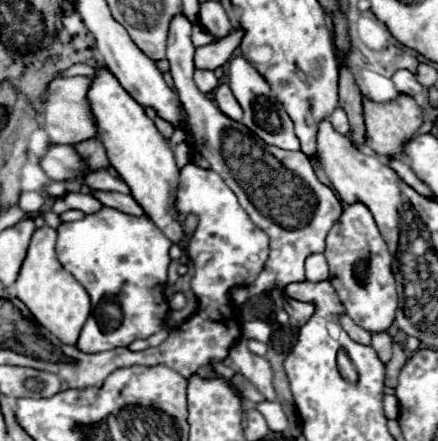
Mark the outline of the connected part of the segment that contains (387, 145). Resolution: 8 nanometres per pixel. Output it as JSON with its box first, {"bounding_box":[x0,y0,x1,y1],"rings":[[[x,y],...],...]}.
{"bounding_box":[364,95,422,157],"rings":[[[400,95],[396,101],[390,103],[374,103],[364,101],[364,121],[366,121],[366,145],[384,157],[398,157],[402,153],[404,143],[416,135],[422,125],[422,109],[416,101],[408,95]]]}

